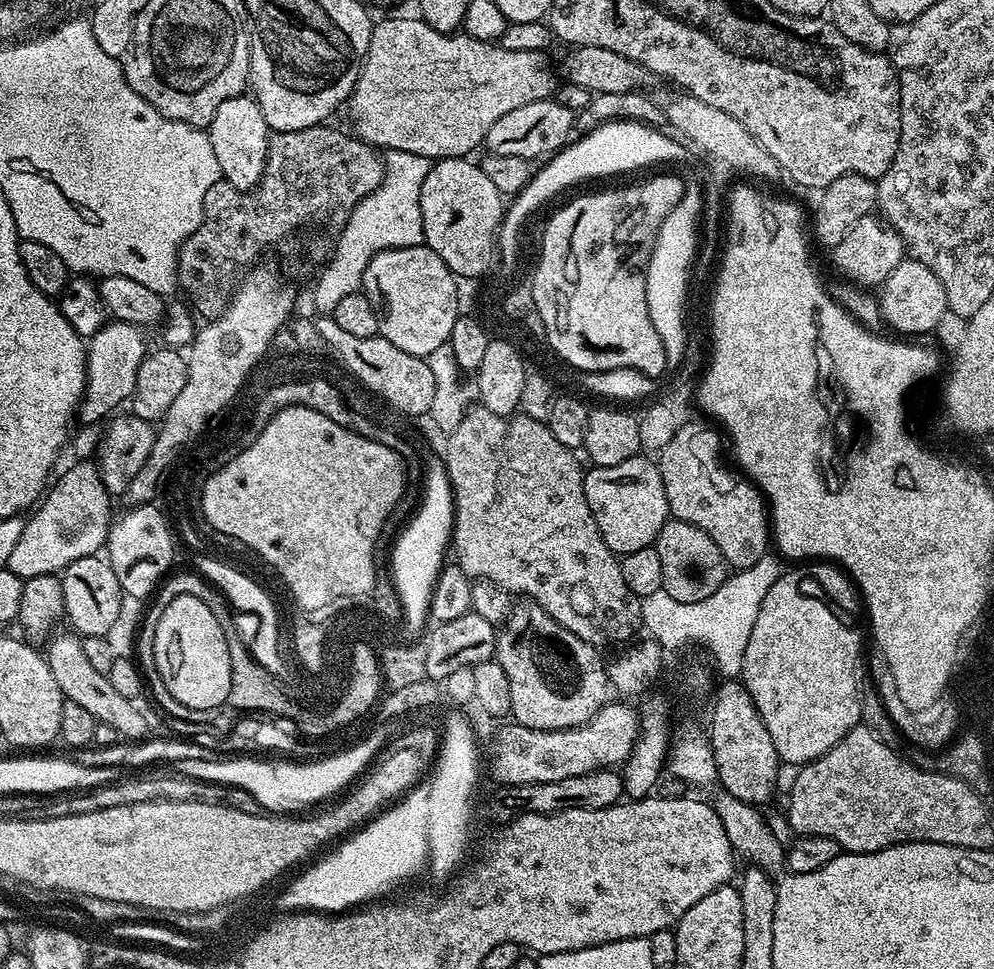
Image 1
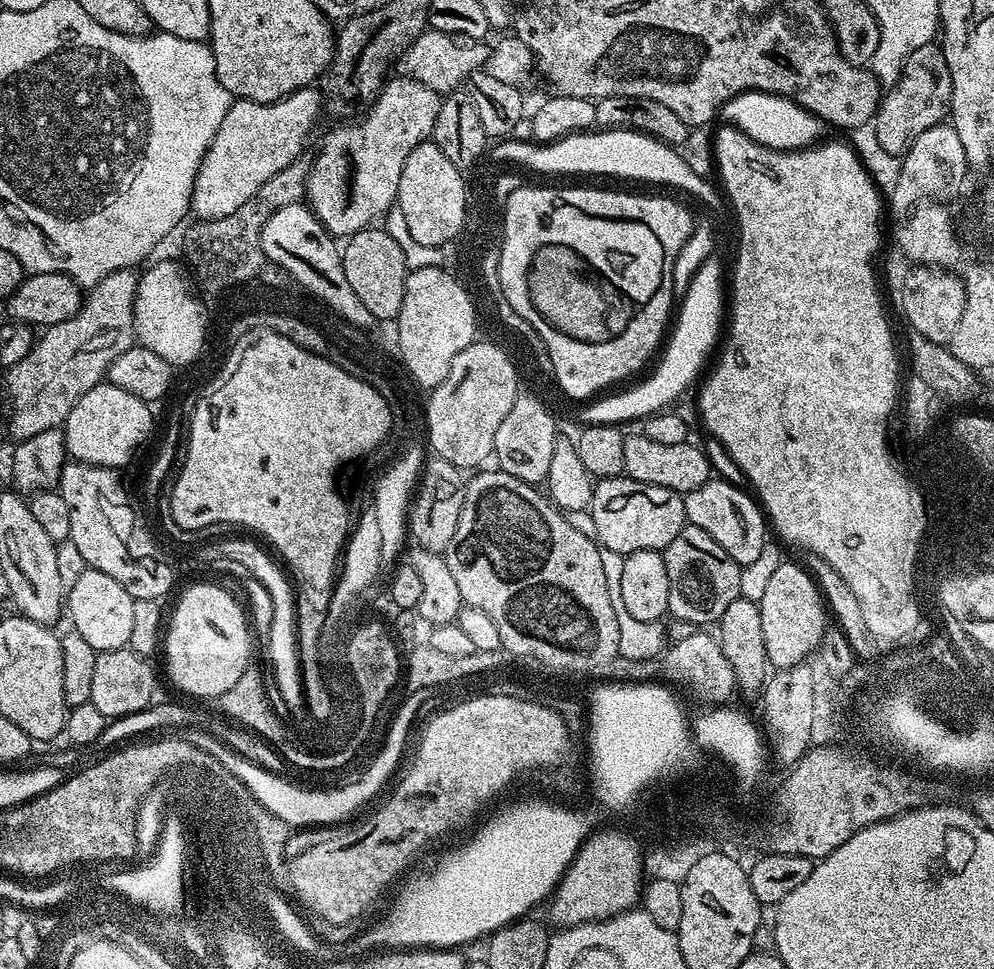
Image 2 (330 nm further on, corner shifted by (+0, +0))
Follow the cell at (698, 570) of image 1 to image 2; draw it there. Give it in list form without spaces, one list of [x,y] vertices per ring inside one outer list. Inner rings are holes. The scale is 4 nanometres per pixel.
[[[685,523],[684,529],[677,534],[674,542],[670,542],[662,550],[664,561],[666,562],[666,578],[670,578],[670,602],[668,603],[668,611],[674,617],[685,620],[686,623],[692,624],[688,626],[712,626],[719,621],[722,614],[726,614],[726,606],[730,606],[730,602],[734,602],[740,597],[740,569],[741,565],[734,562],[734,558],[730,558],[730,554],[726,554],[726,550],[722,550],[722,546],[718,546],[718,542],[714,542],[714,538],[710,538],[710,534],[706,534],[706,530],[698,530],[698,526]]]

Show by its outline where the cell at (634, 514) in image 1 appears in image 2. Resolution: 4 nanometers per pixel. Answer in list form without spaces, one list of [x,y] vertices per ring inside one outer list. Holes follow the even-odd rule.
[[[611,476],[609,480],[597,479],[592,490],[592,524],[596,527],[594,536],[603,547],[619,552],[626,557],[638,550],[663,550],[683,529],[684,518],[683,495],[666,486],[654,486],[650,482],[631,480],[629,476]]]

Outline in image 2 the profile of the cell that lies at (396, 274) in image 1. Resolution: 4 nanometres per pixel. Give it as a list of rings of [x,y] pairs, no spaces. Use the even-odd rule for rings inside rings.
[[[443,266],[435,268],[411,269],[406,278],[406,294],[402,298],[402,310],[394,321],[396,340],[400,343],[398,353],[404,360],[406,370],[421,389],[431,390],[439,386],[442,378],[450,374],[450,362],[474,342],[477,330],[476,310],[471,294],[464,288],[449,269]]]

